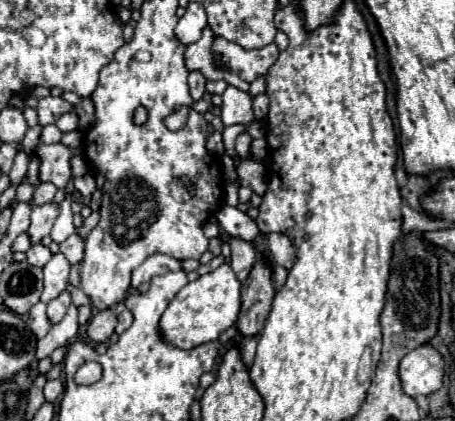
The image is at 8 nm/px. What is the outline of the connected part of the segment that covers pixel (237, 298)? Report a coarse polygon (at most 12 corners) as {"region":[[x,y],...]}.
{"region":[[227,263],[187,283],[161,317],[179,349],[237,323],[243,283]]}

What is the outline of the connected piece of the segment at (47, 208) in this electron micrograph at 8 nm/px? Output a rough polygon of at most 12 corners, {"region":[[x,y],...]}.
{"region":[[57,203],[33,207],[31,243],[41,243],[51,233],[59,215]]}

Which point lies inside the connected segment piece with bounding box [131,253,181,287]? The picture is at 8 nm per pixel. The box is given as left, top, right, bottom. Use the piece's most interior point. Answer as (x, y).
(159, 263)

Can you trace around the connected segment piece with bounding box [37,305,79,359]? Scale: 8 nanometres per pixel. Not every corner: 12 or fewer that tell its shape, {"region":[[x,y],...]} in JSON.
{"region":[[69,305],[63,321],[39,339],[37,359],[77,335],[77,307]]}

